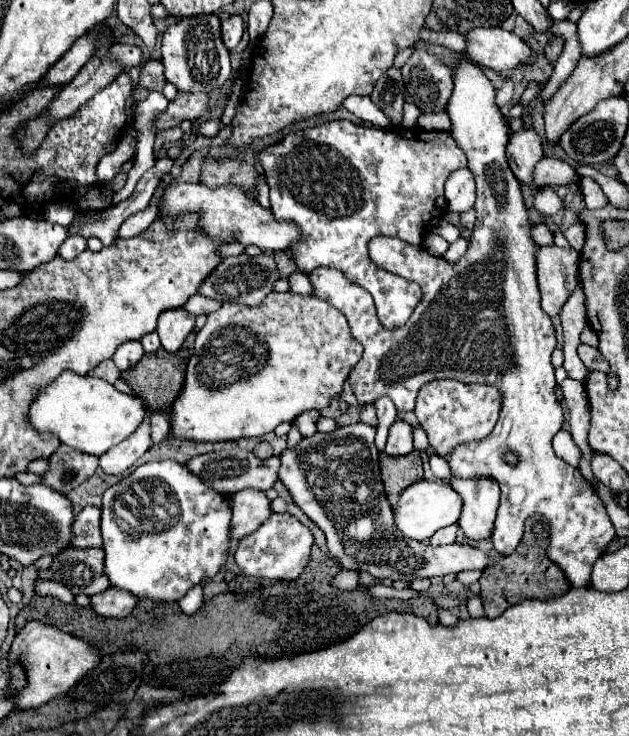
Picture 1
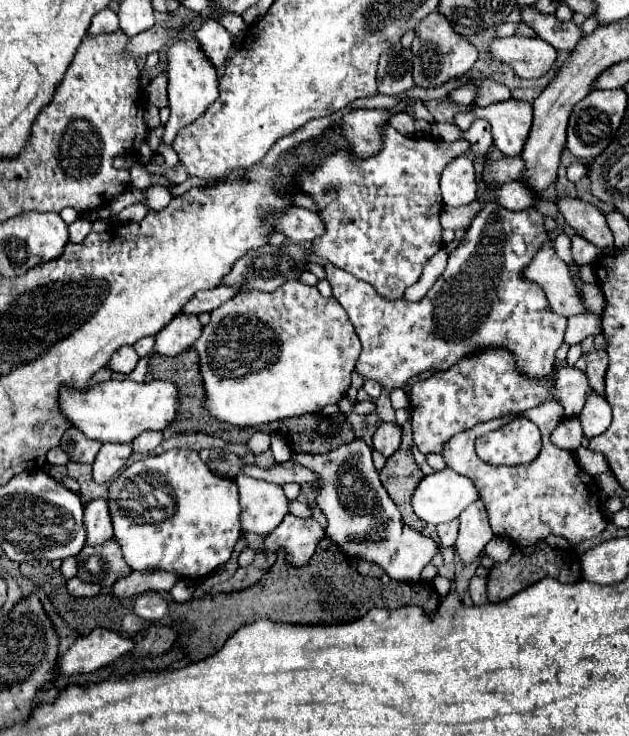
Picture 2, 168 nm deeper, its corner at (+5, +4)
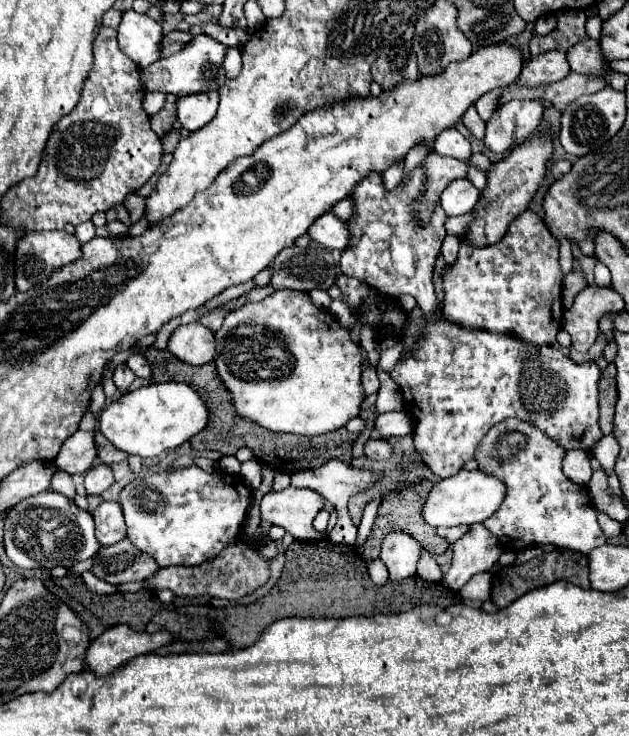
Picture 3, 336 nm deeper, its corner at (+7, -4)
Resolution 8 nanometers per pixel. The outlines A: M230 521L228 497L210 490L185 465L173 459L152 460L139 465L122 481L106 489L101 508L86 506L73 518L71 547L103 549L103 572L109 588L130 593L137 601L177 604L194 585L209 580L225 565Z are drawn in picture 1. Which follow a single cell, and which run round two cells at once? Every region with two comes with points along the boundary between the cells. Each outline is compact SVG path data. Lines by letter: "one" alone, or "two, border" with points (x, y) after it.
A: two, border (101, 508), (99, 519), (101, 547)

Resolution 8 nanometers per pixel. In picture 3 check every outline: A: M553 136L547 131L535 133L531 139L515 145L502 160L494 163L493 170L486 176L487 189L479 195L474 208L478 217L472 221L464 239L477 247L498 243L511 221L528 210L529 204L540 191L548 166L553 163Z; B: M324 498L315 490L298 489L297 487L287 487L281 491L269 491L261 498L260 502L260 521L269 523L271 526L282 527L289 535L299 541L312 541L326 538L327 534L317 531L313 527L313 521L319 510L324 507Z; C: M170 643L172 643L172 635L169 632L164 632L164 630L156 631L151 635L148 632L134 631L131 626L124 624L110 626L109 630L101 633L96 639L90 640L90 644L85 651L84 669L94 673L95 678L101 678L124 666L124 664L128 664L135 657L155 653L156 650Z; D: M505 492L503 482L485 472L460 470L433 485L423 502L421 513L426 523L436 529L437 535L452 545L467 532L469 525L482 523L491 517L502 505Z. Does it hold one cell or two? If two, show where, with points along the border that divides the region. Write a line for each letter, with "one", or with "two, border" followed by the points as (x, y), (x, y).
A: one
B: one
C: one
D: two, border (467, 526), (465, 524), (449, 527), (439, 526), (436, 530)

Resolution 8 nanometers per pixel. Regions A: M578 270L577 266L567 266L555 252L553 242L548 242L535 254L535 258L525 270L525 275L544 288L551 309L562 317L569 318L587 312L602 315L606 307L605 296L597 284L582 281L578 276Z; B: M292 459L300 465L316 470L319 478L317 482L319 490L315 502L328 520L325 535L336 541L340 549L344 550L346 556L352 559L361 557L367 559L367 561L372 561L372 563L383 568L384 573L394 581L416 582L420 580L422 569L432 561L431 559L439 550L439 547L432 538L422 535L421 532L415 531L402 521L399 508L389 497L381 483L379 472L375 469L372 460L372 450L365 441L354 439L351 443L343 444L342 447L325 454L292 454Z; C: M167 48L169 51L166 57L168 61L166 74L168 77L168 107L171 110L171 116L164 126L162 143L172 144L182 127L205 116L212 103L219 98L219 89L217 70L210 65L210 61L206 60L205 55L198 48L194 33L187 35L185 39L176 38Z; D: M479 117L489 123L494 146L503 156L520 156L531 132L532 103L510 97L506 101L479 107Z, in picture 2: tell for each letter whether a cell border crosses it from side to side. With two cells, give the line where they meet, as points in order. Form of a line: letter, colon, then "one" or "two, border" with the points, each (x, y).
A: two, border (570, 266), (569, 273), (579, 289), (588, 311)
B: one
C: one
D: one

